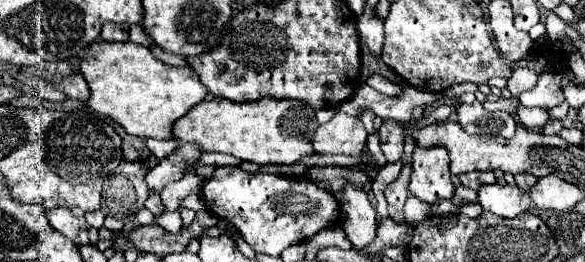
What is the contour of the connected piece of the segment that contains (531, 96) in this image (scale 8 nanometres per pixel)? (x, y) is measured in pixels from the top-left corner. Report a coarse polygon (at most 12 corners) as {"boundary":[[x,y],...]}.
{"boundary":[[563,63],[539,75],[535,89],[525,91],[523,107],[551,109],[565,101],[561,91]]}

